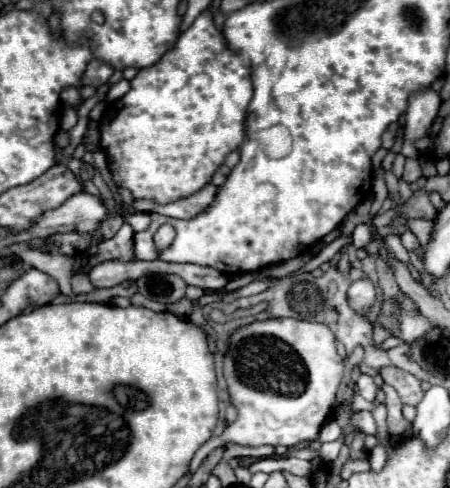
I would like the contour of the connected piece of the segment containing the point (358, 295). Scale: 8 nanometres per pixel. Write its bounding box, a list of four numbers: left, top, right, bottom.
[348,277,376,317]

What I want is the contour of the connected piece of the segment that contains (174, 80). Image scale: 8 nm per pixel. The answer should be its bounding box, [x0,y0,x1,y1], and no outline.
[100,11,253,203]

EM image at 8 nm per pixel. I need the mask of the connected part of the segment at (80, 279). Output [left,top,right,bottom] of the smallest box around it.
[72,273,96,293]

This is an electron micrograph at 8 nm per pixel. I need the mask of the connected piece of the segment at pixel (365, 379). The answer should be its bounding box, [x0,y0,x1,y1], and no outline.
[356,375,378,397]

